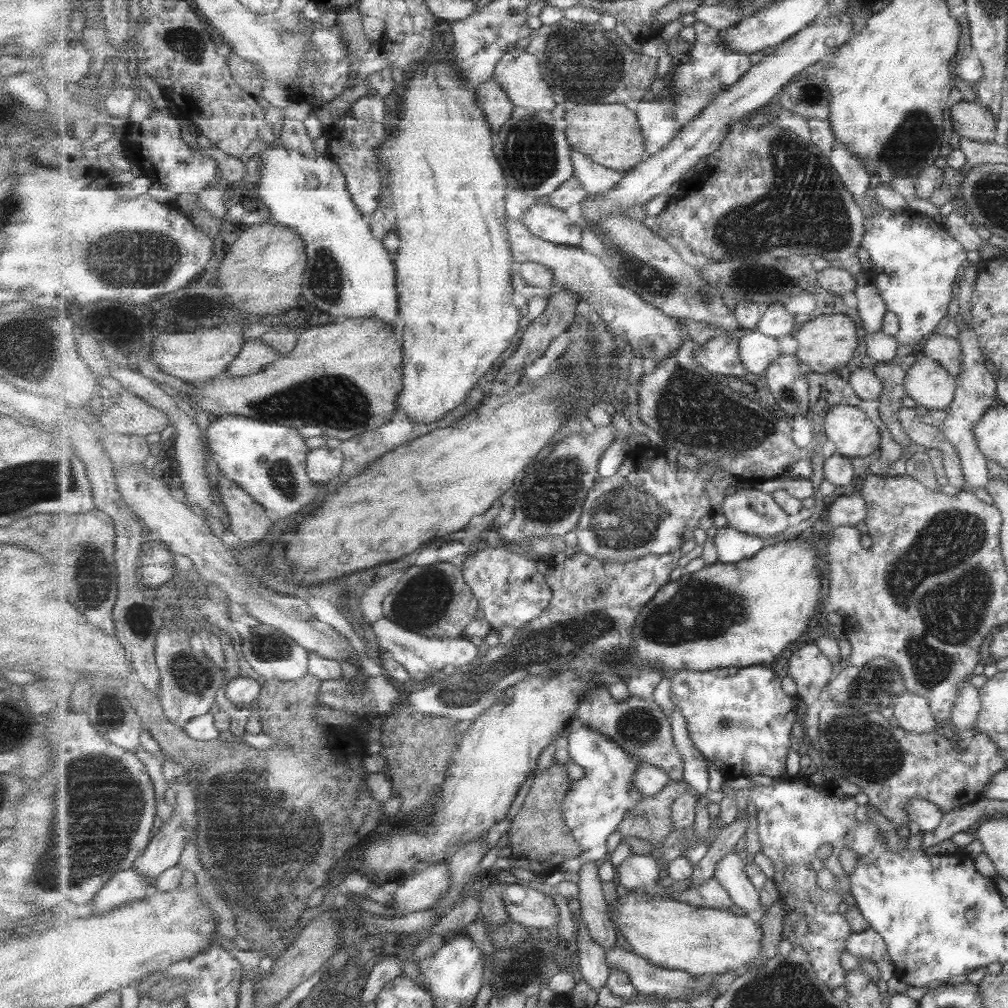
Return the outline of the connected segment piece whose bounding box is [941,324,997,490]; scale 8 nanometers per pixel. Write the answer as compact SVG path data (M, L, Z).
M961 324L959 330L959 377L957 381L957 391L955 392L954 402L951 407L945 410L947 417L943 419L941 428L947 440L959 453L960 469L963 481L968 482L974 488L985 490L985 486L989 482L987 469L985 467L986 458L979 452L977 442L974 439L973 428L975 422L982 420L982 416L988 409L994 407L994 400L997 397L997 387L993 376L985 369L985 361L982 358L982 352L979 351L979 343L975 341L975 334L971 329L971 324Z

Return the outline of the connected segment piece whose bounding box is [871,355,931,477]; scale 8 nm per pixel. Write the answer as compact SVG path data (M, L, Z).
M909 355L887 363L871 364L872 372L875 372L875 375L884 385L883 395L880 397L880 407L878 408L881 422L889 427L895 442L906 450L906 456L893 464L893 470L889 470L889 474L893 474L893 477L906 475L905 466L914 454L931 452L926 446L913 442L900 422L903 398L907 395L905 380L908 371L917 363L919 357L920 355Z

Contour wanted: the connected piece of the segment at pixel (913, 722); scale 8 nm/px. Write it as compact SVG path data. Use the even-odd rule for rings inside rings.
M912 691L902 692L894 698L894 716L897 726L911 734L927 734L937 730L937 721L930 702Z

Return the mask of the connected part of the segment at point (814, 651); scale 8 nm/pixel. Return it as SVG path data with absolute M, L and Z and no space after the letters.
M816 644L805 646L793 654L789 660L787 675L794 679L797 686L797 696L805 708L821 698L823 688L835 675L835 663L821 652Z

